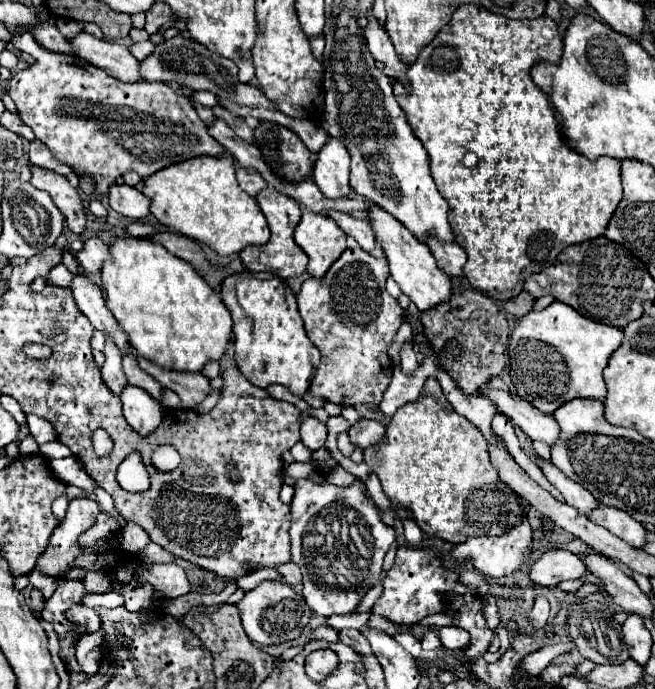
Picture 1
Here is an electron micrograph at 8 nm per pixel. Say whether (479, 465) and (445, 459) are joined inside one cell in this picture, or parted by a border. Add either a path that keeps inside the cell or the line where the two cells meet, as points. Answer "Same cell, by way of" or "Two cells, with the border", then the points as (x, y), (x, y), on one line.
Same cell, by way of (460, 476)

